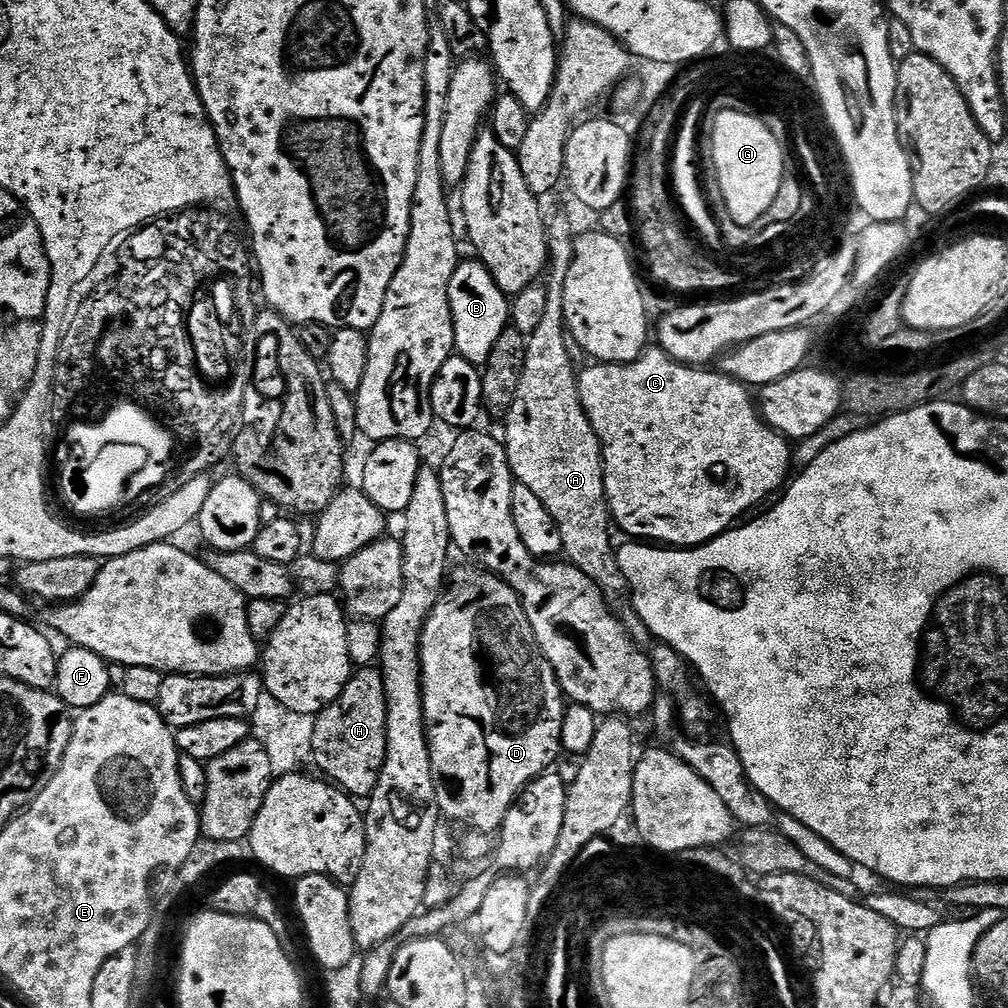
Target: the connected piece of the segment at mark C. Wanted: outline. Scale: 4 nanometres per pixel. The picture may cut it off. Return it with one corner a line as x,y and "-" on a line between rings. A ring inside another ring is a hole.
659,346
649,347
637,360
629,364
596,362
591,366
593,368
586,369
584,373
581,371
578,376
581,404
600,440
603,452
605,498
611,519
617,529
620,527
622,531
632,535
629,537
640,542
655,542
660,546
694,548
697,544
706,544
714,537
728,531
741,519
739,516
743,512
750,511
755,504
762,503
767,496
775,497
785,487
789,479
789,441
770,425
765,424
757,401
753,394
751,396
748,393
751,391
741,381
735,380
732,376
725,376
720,370
708,372
712,370
682,364
669,357

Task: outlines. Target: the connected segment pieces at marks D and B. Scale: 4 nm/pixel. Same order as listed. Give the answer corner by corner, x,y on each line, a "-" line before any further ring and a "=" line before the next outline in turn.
467,566
451,573
450,583
445,587
443,596
428,615
420,639
420,683
424,686
424,729
428,731
428,749
434,782
436,783
436,797
441,813
452,820
457,820
468,830
475,830
485,834
499,833
507,812
515,803
517,796
524,791
532,780
547,773
549,769
561,759
562,722
566,711
566,697
556,681
554,670
550,662
542,654
538,642
534,638
534,630
524,613
524,603
520,595
504,580
499,580
493,572
485,572
479,566
=
461,259
457,263
448,287
448,301
452,311
452,325
456,339
455,351
464,359
477,366
487,364
498,334
510,324
510,300
494,282
490,270
479,259

